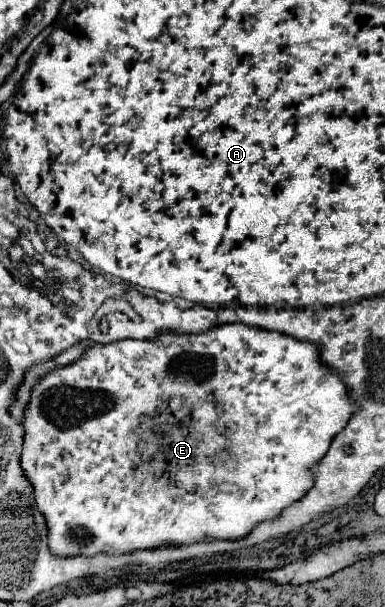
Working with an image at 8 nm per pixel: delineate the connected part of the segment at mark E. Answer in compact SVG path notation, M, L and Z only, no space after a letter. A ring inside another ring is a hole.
M234 322L212 326L208 334L160 334L156 342L118 340L96 344L88 348L80 360L68 366L60 366L40 378L40 382L30 392L30 402L20 422L24 428L20 468L24 478L28 478L28 482L32 484L36 508L44 514L48 526L48 546L52 554L60 554L60 558L92 558L96 554L120 556L136 550L156 550L162 546L190 546L214 540L244 540L248 538L248 534L254 532L258 524L278 518L290 504L304 498L304 494L308 494L308 490L314 486L312 468L320 458L324 458L332 438L340 434L340 430L344 430L348 418L352 418L352 412L356 412L356 402L352 402L340 372L326 368L322 362L310 360L306 362L306 366L302 366L304 356L314 356L318 350L318 346L310 348L310 342L300 342L280 332ZM211 394L214 394L214 400L206 404L204 398L211 397Z

